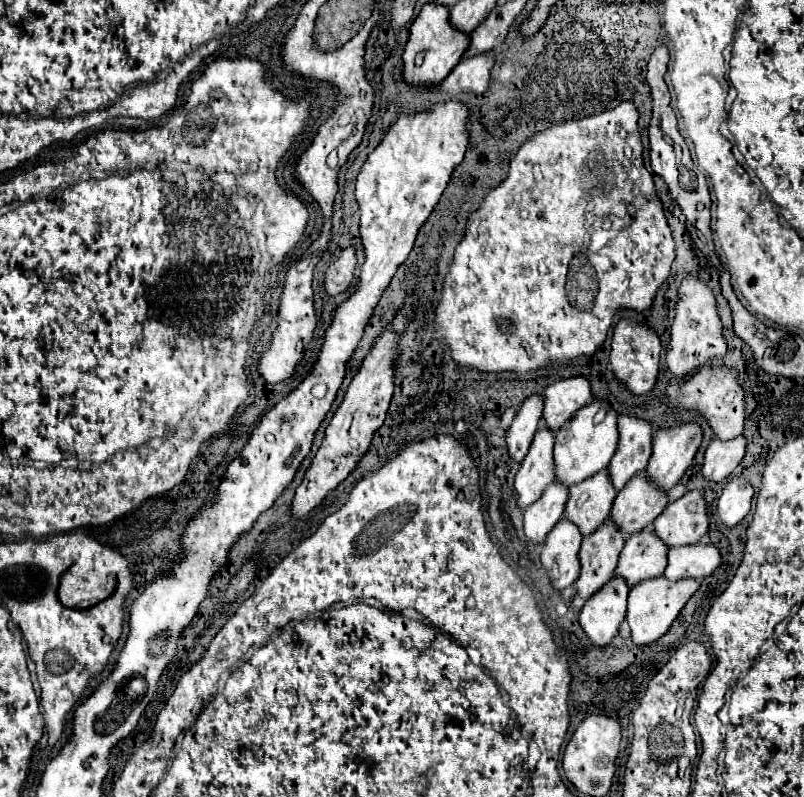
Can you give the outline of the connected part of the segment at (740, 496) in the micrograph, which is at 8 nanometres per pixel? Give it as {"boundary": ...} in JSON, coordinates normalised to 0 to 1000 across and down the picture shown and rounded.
{"boundary":[[[924,600],[907,602],[899,612],[899,620],[892,627],[894,652],[904,662],[914,662],[932,645],[934,625],[937,625],[937,612],[929,602]]]}

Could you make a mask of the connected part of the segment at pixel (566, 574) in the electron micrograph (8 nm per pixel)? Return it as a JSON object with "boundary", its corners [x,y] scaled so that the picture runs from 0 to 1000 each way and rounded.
{"boundary":[[[698,650],[683,668],[673,688],[673,708],[685,725],[690,740],[703,740],[720,725],[718,690],[723,685],[723,668],[713,655]]]}

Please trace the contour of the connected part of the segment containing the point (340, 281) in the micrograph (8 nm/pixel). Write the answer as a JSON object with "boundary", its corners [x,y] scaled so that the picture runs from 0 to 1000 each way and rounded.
{"boundary":[[[434,309],[424,316],[424,321],[414,331],[409,331],[404,341],[404,366],[409,371],[429,366],[439,356],[439,339],[442,339],[442,311]]]}

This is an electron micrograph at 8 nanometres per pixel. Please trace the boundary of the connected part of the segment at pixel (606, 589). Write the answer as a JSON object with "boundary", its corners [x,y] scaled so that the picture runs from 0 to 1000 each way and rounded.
{"boundary":[[[765,723],[748,738],[748,743],[728,755],[720,770],[720,785],[738,811],[755,811],[767,798],[767,790],[777,778],[780,745],[780,733]]]}

